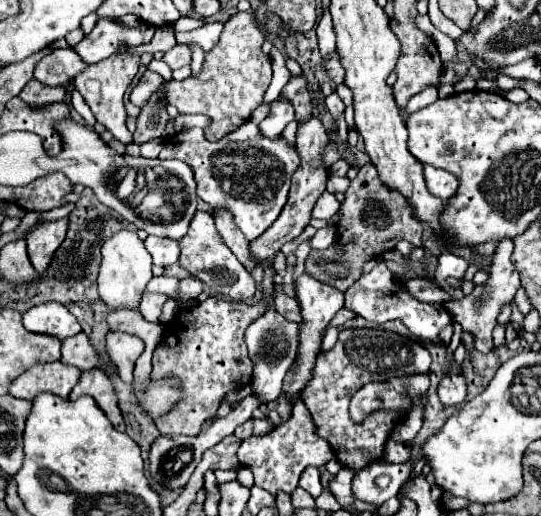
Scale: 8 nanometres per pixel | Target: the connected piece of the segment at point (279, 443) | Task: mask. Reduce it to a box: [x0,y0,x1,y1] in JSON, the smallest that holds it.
[237,398,333,496]

